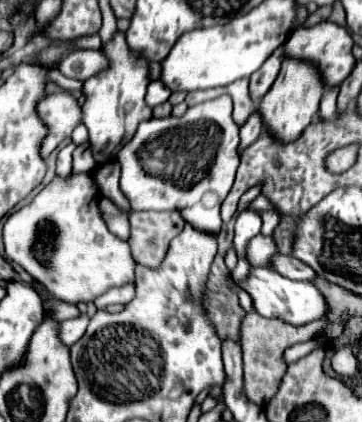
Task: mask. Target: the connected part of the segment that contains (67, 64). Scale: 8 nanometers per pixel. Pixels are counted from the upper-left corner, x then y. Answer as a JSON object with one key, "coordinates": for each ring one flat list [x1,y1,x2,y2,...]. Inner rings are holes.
{"coordinates":[[76,51,64,57,58,65,62,75,78,81,92,77,94,73,102,71,102,67,106,67,106,57,100,51]]}

